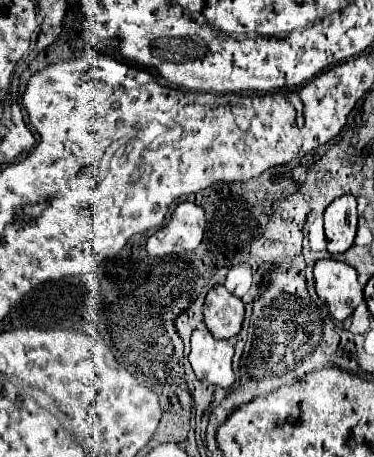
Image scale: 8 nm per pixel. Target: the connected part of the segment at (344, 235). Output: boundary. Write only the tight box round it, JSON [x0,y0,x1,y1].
[325,196,357,254]

